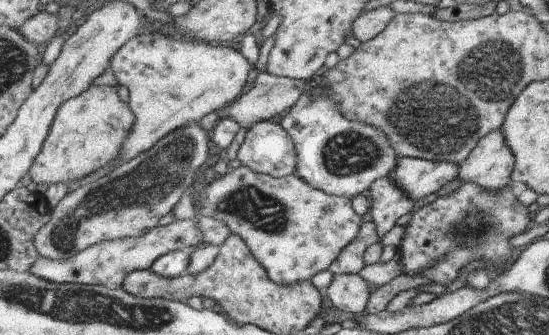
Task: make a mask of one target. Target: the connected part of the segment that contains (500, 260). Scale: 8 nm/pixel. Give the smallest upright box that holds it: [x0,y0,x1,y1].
[396,181,533,285]

